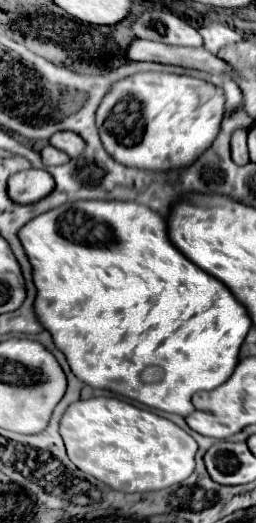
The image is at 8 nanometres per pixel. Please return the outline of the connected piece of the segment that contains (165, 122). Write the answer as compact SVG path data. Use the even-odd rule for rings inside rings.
M136 73L112 87L112 91L104 97L104 101L98 107L98 129L100 129L100 139L106 147L106 151L122 165L130 165L136 169L146 169L146 171L174 171L174 169L186 169L206 149L216 141L220 127L222 127L222 117L226 113L224 109L224 93L220 87L194 79L188 75L172 75L172 73ZM120 103L126 103L128 109L126 113L118 113L116 107Z

